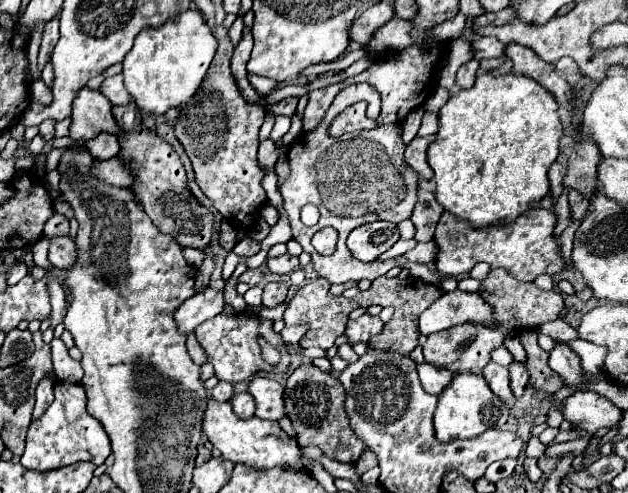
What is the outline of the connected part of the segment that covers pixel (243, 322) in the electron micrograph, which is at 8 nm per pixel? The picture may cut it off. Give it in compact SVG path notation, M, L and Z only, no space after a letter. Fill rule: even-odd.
M237 312L237 314L219 314L203 324L199 324L199 328L195 328L195 338L201 344L201 348L207 354L207 362L213 364L215 376L219 380L237 384L243 382L247 378L251 378L257 372L277 372L283 374L289 368L289 350L286 348L284 341L279 333L273 330L273 320L263 320L259 316L253 316L249 312ZM259 338L265 338L267 342L271 342L277 350L281 350L281 362L277 366L269 366L263 362L261 358L261 348L259 348Z

